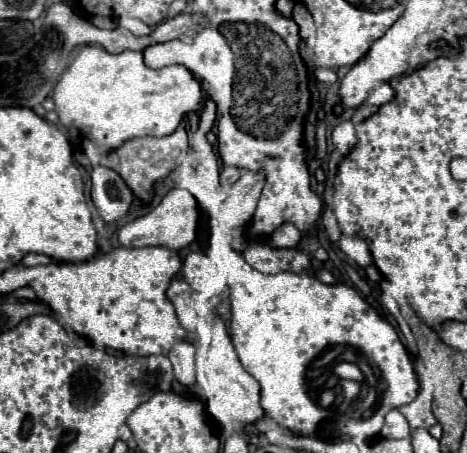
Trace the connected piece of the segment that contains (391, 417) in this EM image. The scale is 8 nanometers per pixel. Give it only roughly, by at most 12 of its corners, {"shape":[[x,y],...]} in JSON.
{"shape":[[397,409],[385,415],[385,437],[409,437],[407,419]]}

